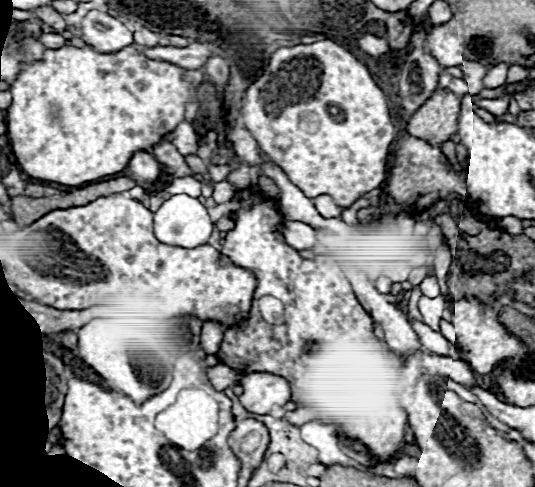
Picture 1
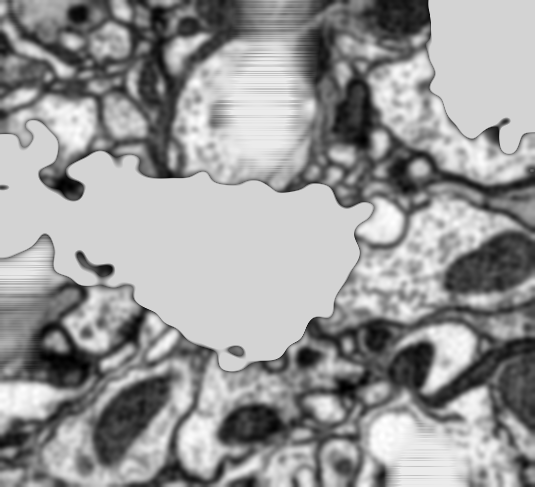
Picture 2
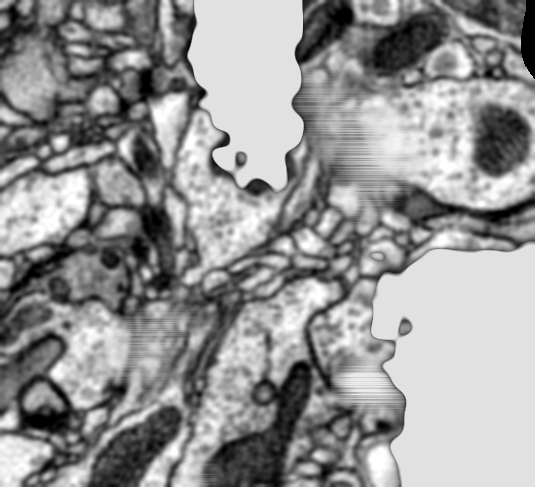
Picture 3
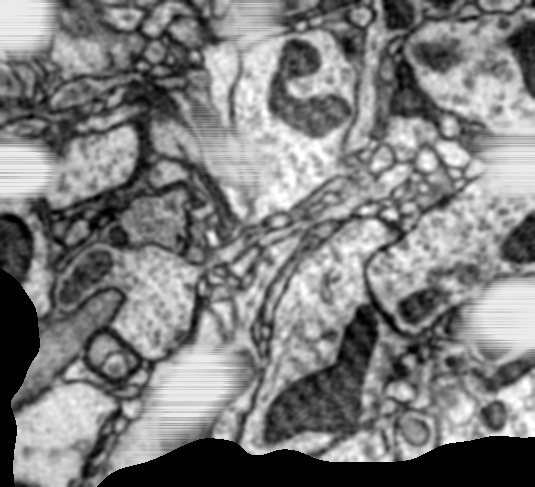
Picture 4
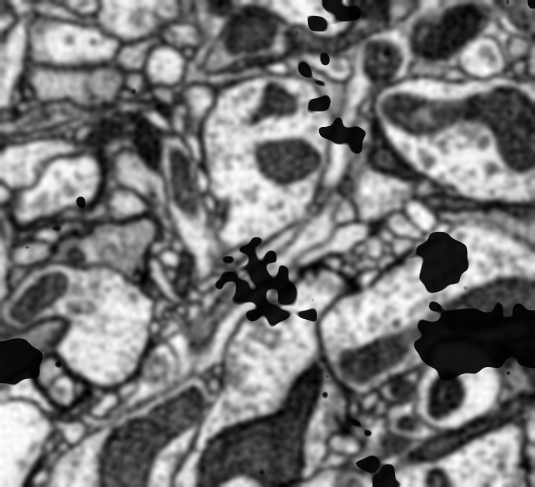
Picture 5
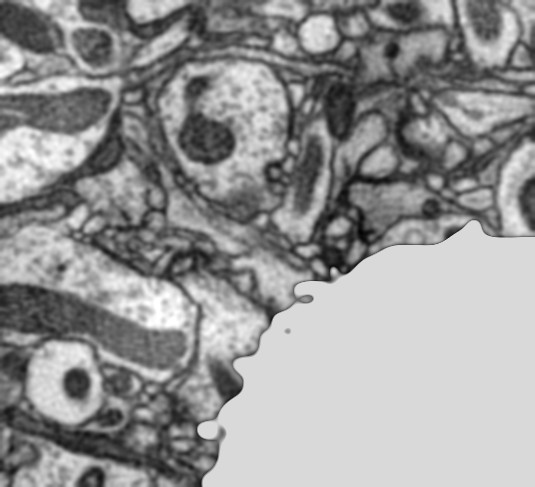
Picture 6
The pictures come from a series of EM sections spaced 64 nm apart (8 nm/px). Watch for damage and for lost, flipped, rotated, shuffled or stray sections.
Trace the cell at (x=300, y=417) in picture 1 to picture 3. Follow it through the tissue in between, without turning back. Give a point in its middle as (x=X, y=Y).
(x=307, y=469)

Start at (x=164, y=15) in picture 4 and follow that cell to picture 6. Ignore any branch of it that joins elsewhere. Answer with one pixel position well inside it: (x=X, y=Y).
(x=355, y=27)

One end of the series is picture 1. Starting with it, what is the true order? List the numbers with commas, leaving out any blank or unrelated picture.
1, 2, 3, 4, 5, 6

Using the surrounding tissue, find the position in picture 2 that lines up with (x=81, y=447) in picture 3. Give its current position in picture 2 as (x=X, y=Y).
(x=89, y=395)

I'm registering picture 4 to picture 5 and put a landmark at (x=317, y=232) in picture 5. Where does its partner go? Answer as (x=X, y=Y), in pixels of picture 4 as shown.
(x=354, y=182)

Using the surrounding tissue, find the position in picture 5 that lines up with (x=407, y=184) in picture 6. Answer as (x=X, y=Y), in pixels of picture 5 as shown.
(x=94, y=227)

